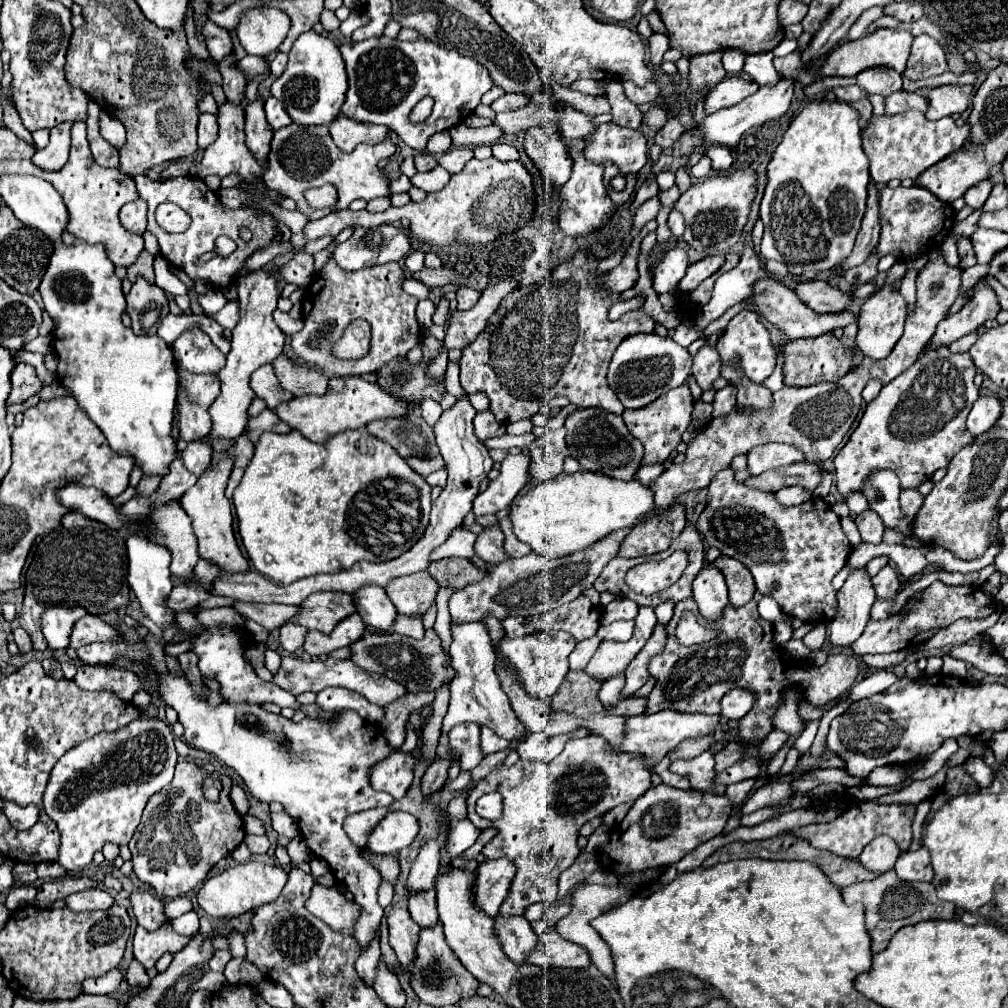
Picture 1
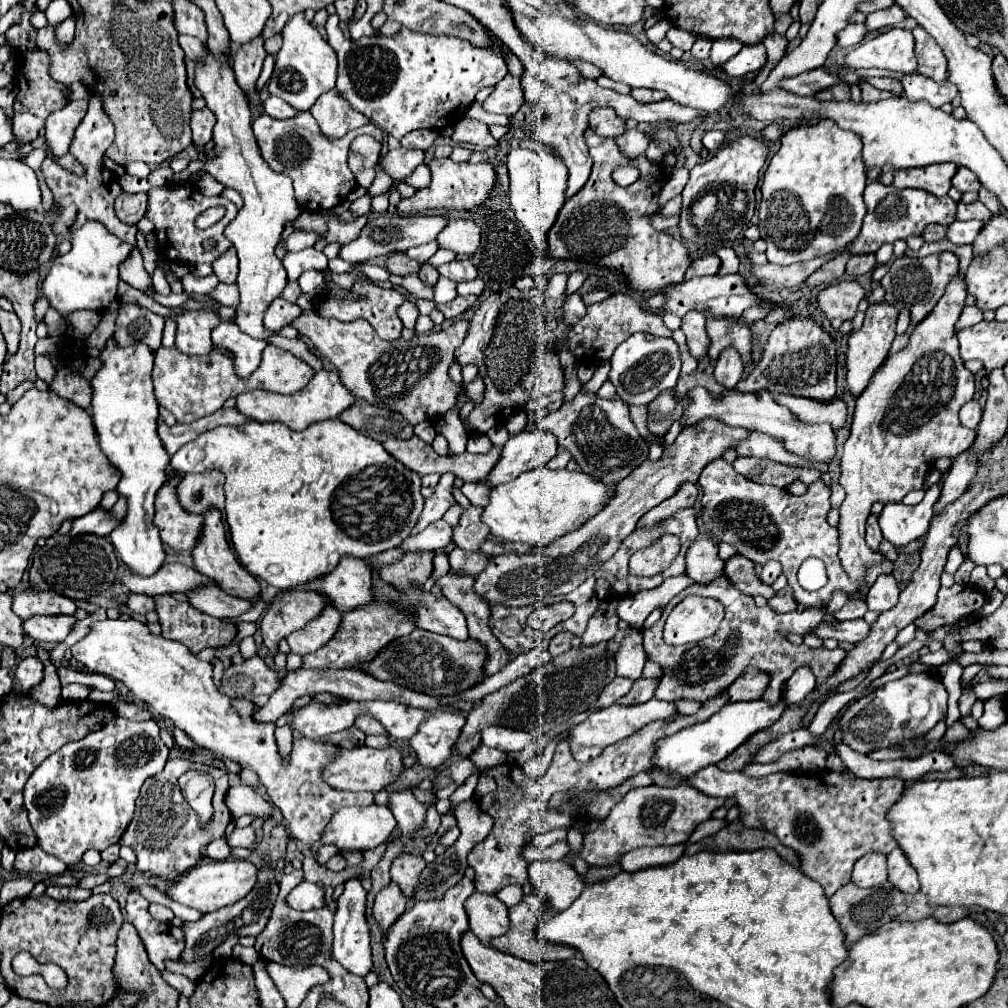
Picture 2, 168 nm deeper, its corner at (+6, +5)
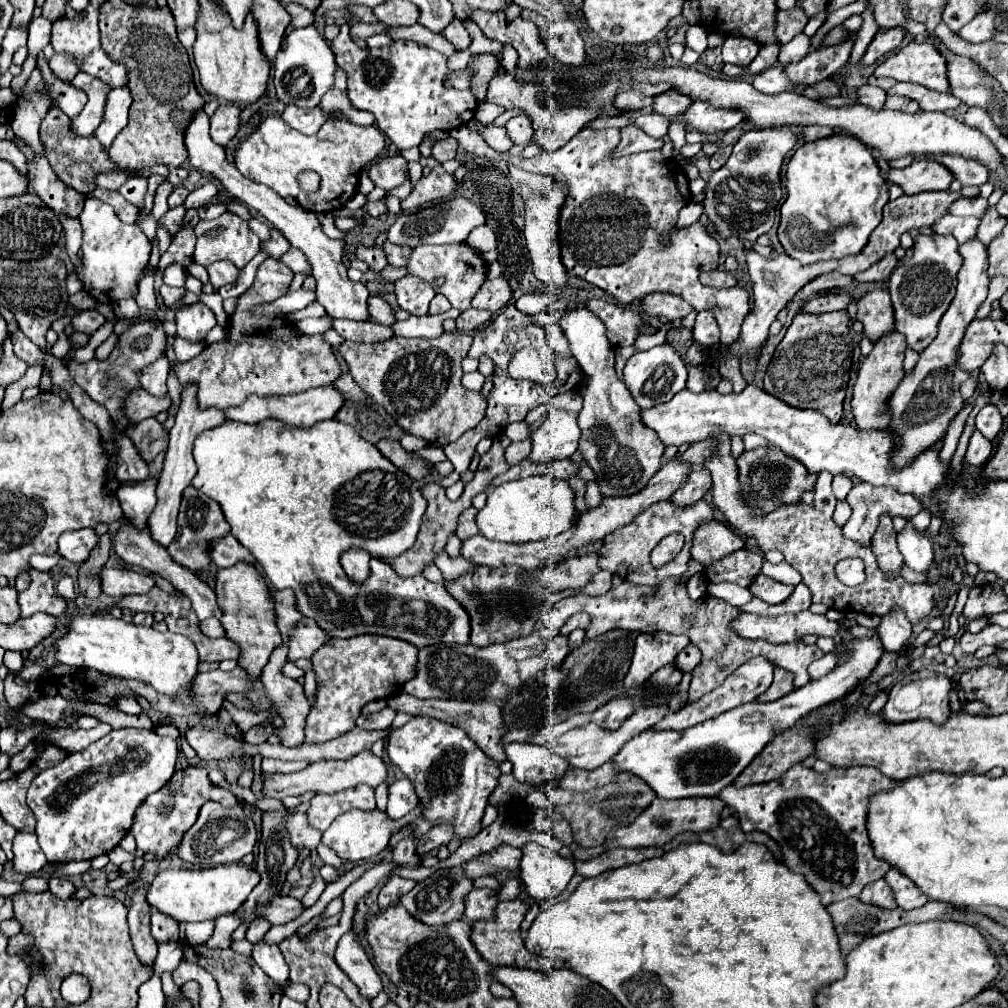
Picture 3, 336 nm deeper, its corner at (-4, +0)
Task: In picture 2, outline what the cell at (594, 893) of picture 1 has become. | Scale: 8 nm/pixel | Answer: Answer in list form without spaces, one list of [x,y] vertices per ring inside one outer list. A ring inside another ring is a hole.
[[[538,859],[528,865],[528,873],[534,889],[552,903],[554,911],[570,907],[586,887],[586,881],[566,861]]]

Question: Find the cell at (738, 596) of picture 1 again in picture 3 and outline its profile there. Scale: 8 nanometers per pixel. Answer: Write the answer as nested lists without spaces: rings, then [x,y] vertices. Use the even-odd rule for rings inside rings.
[[[758,574],[758,576],[754,578],[754,582],[750,584],[748,590],[750,590],[756,598],[760,598],[760,600],[764,600],[764,602],[768,602],[768,604],[780,604],[780,602],[784,602],[784,600],[792,594],[794,586],[786,586],[786,584],[782,584],[782,582],[776,582],[776,580],[768,578],[768,576]]]

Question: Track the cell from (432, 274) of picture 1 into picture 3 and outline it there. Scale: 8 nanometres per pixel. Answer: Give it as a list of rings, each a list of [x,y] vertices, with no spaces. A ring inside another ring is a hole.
[[[384,242],[384,252],[388,258],[388,264],[394,268],[406,268],[408,262],[408,254],[412,254],[412,250],[408,246],[396,246],[392,242]]]

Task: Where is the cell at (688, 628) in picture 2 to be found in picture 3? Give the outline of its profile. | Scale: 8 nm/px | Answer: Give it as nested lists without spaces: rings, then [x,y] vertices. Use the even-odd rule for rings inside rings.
[[[664,632],[638,634],[634,642],[634,656],[630,672],[624,678],[626,686],[644,684],[664,664],[672,664],[676,654],[690,644],[688,636],[672,636]]]

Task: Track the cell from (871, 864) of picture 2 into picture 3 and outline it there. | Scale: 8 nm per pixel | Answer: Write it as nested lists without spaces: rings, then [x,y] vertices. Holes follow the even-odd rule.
[[[884,878],[874,880],[872,884],[866,884],[860,894],[860,900],[864,904],[874,904],[880,908],[896,908],[896,900],[894,900],[892,890],[888,888],[888,882]]]

